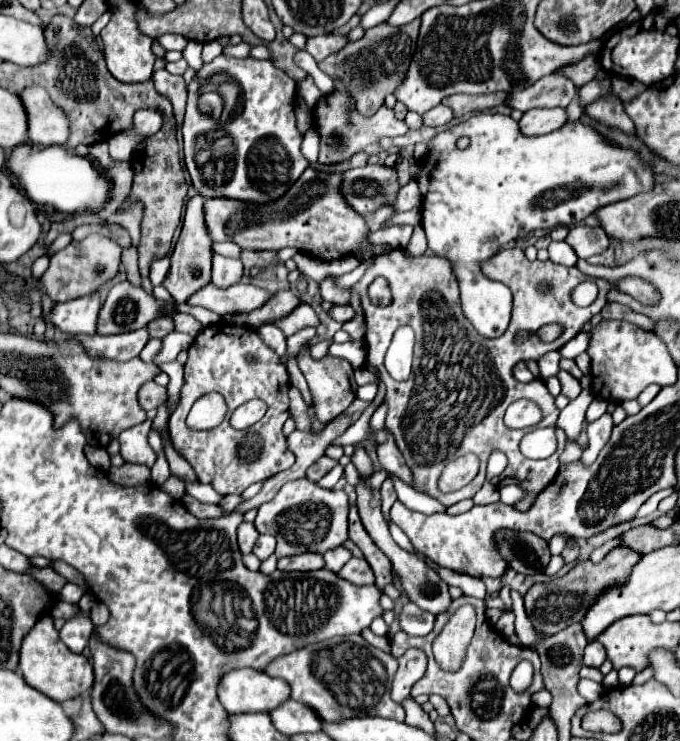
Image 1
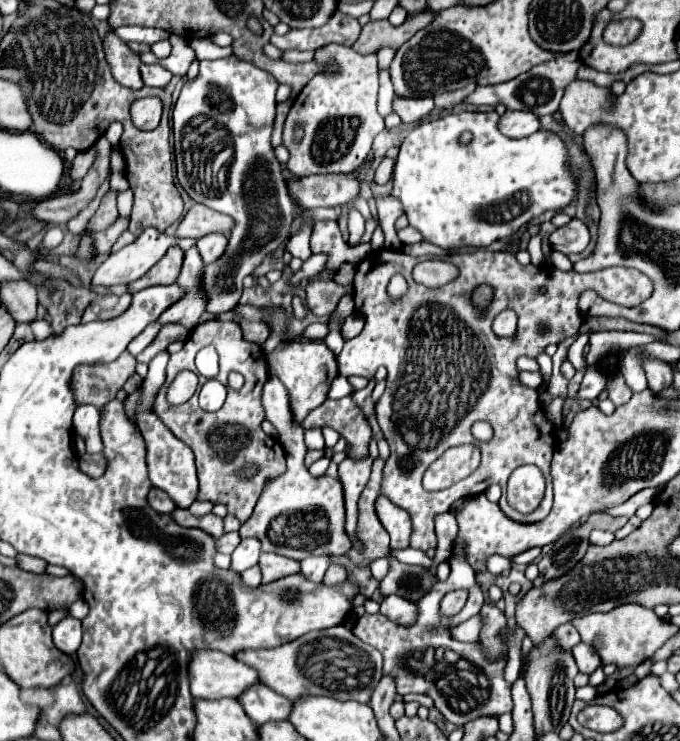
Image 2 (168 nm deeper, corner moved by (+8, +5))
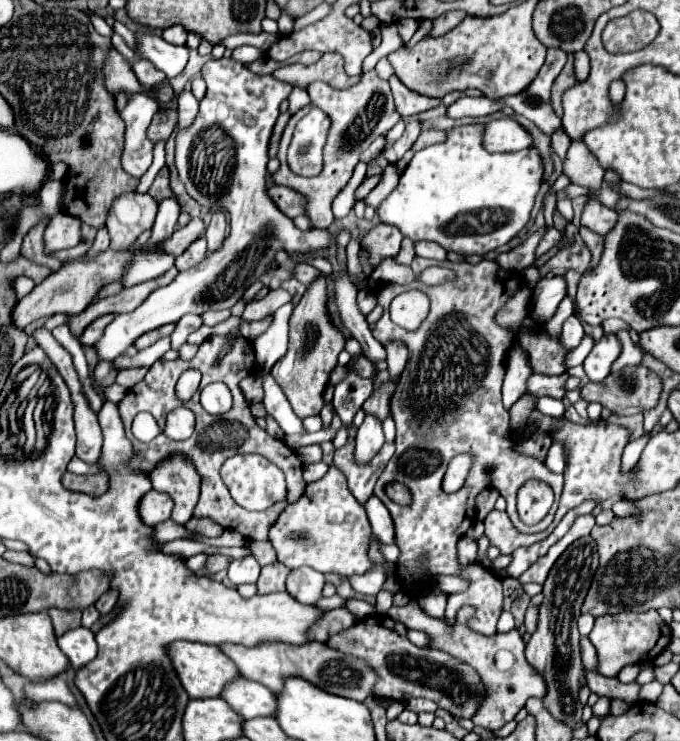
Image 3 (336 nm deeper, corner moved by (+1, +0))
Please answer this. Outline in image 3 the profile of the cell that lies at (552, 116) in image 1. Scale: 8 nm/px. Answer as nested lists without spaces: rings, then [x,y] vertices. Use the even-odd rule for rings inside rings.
[[[501,117],[485,125],[483,145],[487,151],[521,151],[533,145],[533,137],[515,119]]]

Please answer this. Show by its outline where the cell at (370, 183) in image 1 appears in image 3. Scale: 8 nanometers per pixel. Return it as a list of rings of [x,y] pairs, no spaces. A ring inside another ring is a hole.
[[[271,185],[269,191],[271,191],[271,199],[275,197],[275,203],[279,203],[279,209],[291,219],[307,213],[307,197],[301,195],[299,191],[293,191],[291,187],[285,187],[285,185]]]

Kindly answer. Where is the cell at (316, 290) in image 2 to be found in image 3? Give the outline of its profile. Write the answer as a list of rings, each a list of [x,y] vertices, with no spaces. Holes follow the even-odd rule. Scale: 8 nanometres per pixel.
[[[299,263],[299,265],[295,267],[295,275],[293,275],[293,277],[297,277],[301,283],[313,283],[319,275],[321,275],[319,269],[315,269],[315,267],[307,265],[307,263]]]

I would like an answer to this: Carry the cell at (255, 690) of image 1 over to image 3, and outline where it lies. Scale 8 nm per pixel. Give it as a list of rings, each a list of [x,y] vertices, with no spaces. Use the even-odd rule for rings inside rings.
[[[175,641],[169,647],[169,655],[175,661],[175,671],[179,671],[179,679],[187,689],[191,699],[211,699],[219,697],[227,683],[233,683],[241,677],[237,665],[215,645],[191,643],[191,641]]]

